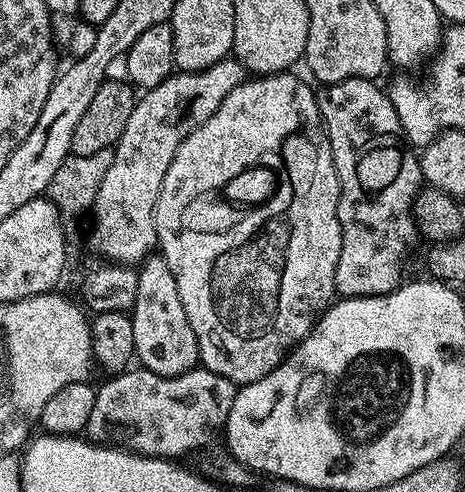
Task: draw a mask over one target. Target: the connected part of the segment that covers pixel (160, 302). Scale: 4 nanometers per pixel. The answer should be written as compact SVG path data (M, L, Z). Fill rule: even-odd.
M151 253L142 260L137 268L137 273L136 301L129 312L137 362L142 362L139 364L145 370L155 371L157 375L179 375L199 366L196 333L192 333L192 325L188 325L188 313L184 313L184 305L180 301L180 293L176 289L176 277L172 277L172 269L168 269L168 261L161 253Z

